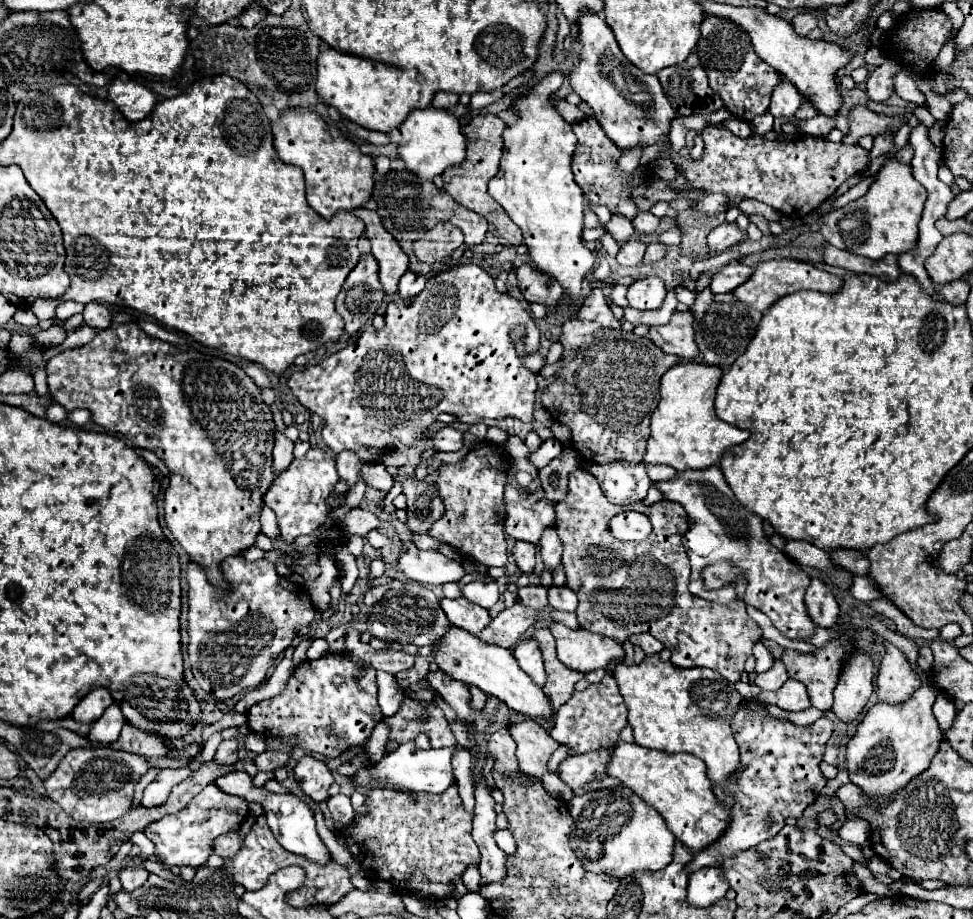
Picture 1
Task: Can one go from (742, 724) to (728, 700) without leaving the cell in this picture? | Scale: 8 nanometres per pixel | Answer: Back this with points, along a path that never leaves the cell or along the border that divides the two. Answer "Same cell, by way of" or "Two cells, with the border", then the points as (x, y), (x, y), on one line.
Two cells, with the border (713, 785), (730, 779), (737, 772), (740, 765), (739, 746), (734, 738), (730, 724), (733, 720), (735, 709), (738, 709), (743, 699)

